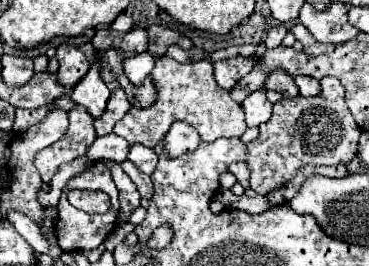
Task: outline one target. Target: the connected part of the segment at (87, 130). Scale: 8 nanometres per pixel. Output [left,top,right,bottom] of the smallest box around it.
[34,106,96,182]

